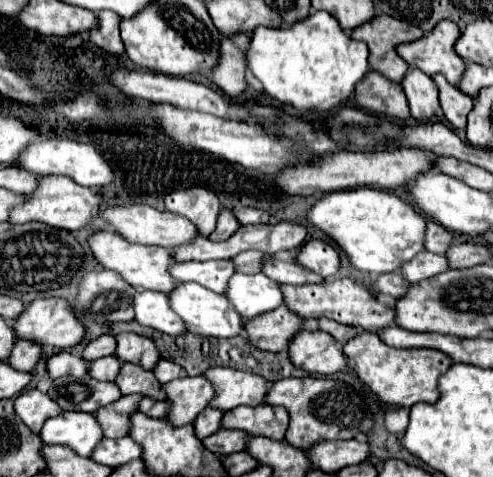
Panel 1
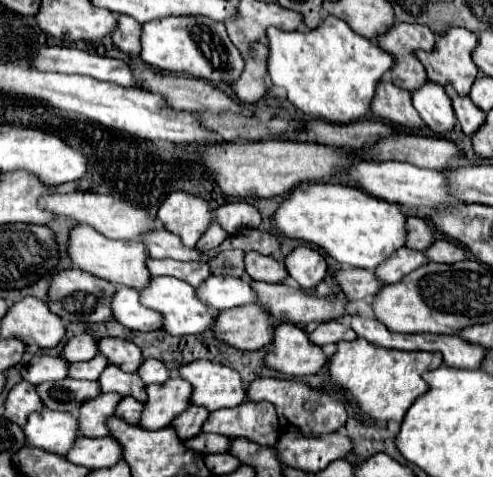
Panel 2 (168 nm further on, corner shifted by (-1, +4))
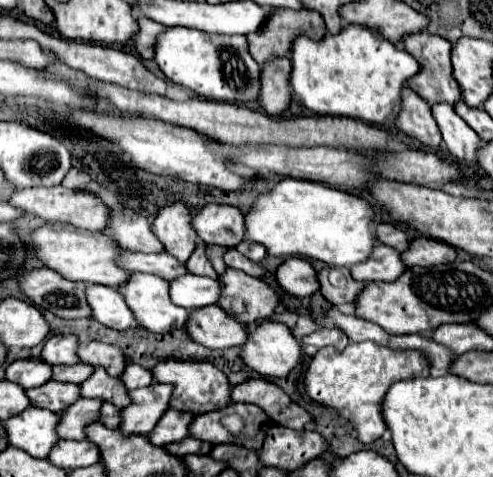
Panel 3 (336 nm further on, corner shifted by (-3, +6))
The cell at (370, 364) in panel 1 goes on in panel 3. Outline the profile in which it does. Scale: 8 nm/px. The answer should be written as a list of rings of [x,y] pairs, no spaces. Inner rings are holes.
[[[354,342],[342,352],[332,346],[320,348],[308,366],[304,384],[312,400],[334,410],[350,410],[360,442],[370,444],[378,440],[388,428],[382,416],[382,402],[388,388],[406,378],[428,376],[430,368],[428,356],[420,350],[390,350],[374,342]]]

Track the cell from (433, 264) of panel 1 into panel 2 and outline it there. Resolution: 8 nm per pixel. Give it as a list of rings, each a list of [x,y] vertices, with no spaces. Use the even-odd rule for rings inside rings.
[[[404,246],[404,248],[398,248],[384,264],[380,264],[380,268],[376,268],[374,274],[380,282],[394,284],[394,282],[400,282],[414,268],[420,268],[426,262],[428,262],[428,258],[424,258],[422,252],[416,252],[416,250],[410,250]]]

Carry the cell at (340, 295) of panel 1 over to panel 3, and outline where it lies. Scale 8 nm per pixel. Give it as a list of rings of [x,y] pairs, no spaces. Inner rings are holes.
[[[228,268],[222,280],[222,298],[218,306],[226,308],[240,322],[258,322],[270,318],[280,306],[280,296],[264,280],[248,276],[246,272]]]

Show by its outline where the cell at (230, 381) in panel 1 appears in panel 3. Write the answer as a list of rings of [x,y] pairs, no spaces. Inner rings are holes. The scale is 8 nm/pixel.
[[[170,360],[170,362],[160,362],[158,366],[152,368],[152,374],[158,382],[168,382],[176,384],[174,388],[174,398],[170,400],[170,406],[182,412],[192,412],[192,414],[204,414],[210,410],[220,410],[230,404],[230,392],[232,384],[228,382],[228,376],[218,370],[210,362],[192,362],[192,360]]]

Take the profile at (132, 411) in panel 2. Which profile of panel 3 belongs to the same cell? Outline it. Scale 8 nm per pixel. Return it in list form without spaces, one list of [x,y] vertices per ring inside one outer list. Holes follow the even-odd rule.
[[[106,402],[104,406],[102,406],[102,422],[106,422],[108,426],[120,426],[120,408],[118,406],[114,406],[112,402]]]

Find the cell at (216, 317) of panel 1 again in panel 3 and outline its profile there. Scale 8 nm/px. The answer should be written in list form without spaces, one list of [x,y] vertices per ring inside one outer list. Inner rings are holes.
[[[132,274],[130,280],[126,284],[120,286],[128,306],[134,310],[134,316],[138,318],[140,326],[150,330],[150,332],[174,332],[174,330],[180,330],[186,326],[188,318],[190,318],[190,310],[182,308],[182,306],[176,306],[172,300],[170,300],[170,282],[160,278],[160,276],[154,276],[154,274]]]

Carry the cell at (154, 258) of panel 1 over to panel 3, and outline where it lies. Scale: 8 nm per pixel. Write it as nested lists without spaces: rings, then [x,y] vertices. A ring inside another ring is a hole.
[[[54,222],[34,230],[32,238],[34,238],[34,250],[38,258],[48,268],[60,272],[64,278],[70,278],[74,282],[86,282],[86,284],[106,284],[112,288],[126,284],[130,278],[130,272],[126,272],[116,264],[118,254],[122,254],[122,248],[102,232],[88,232],[72,224]]]

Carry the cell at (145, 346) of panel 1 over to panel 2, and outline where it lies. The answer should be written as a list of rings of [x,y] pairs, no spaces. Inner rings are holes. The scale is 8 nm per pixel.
[[[102,338],[98,342],[98,352],[110,362],[120,366],[124,372],[136,372],[142,364],[142,352],[140,348],[122,338]]]

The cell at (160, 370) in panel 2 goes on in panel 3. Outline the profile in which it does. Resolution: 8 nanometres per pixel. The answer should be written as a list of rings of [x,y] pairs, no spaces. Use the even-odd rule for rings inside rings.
[[[130,364],[130,366],[126,366],[126,370],[122,374],[122,382],[126,384],[128,390],[134,390],[134,388],[154,384],[154,374],[152,374],[152,370],[148,370],[140,364]]]

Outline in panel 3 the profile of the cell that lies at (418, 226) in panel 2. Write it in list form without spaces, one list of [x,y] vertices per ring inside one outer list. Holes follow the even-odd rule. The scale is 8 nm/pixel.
[[[382,222],[382,224],[378,224],[378,226],[376,226],[376,236],[378,236],[378,240],[380,240],[382,244],[394,246],[398,252],[406,252],[408,246],[410,246],[408,234],[406,234],[400,226],[396,226],[396,224],[392,224],[392,222]]]

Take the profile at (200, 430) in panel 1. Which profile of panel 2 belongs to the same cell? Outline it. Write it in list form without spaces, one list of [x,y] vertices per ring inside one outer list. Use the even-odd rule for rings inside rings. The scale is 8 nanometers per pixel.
[[[190,404],[190,406],[180,414],[180,418],[176,418],[170,426],[176,428],[176,434],[180,436],[180,440],[188,440],[188,438],[200,434],[202,424],[204,424],[204,420],[208,418],[208,414],[210,414],[210,412],[208,412],[206,408],[198,408],[198,406]]]

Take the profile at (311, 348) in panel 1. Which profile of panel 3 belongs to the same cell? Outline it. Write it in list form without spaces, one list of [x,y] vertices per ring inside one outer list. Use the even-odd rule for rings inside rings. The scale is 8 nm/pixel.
[[[264,320],[242,346],[242,360],[260,376],[282,378],[302,364],[304,354],[286,324]]]

